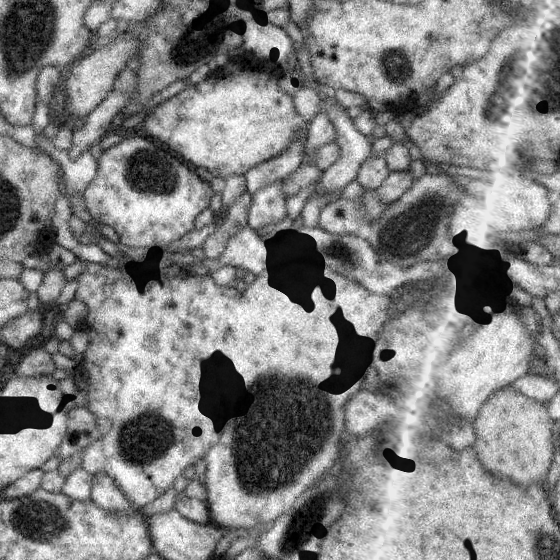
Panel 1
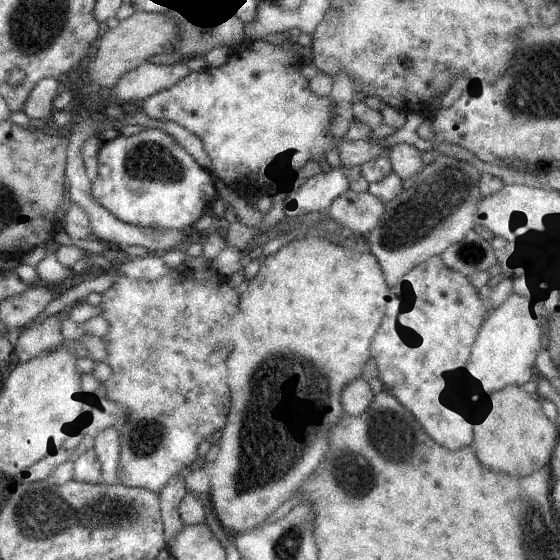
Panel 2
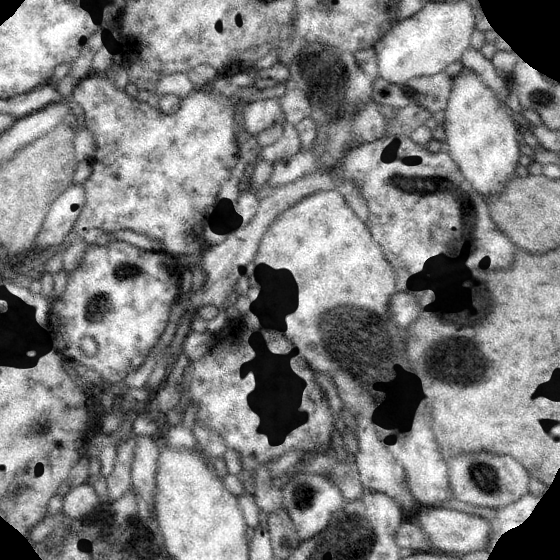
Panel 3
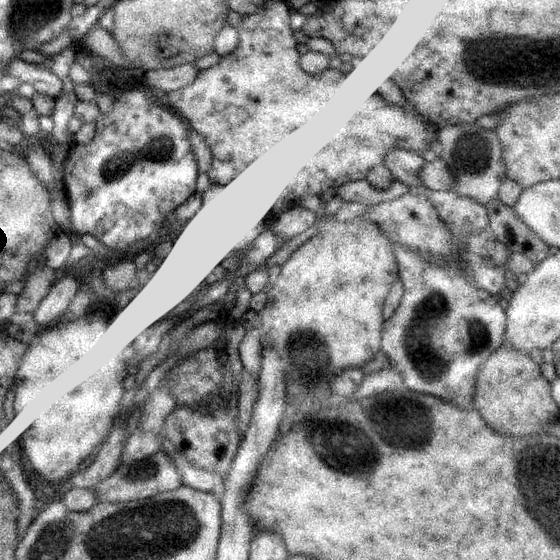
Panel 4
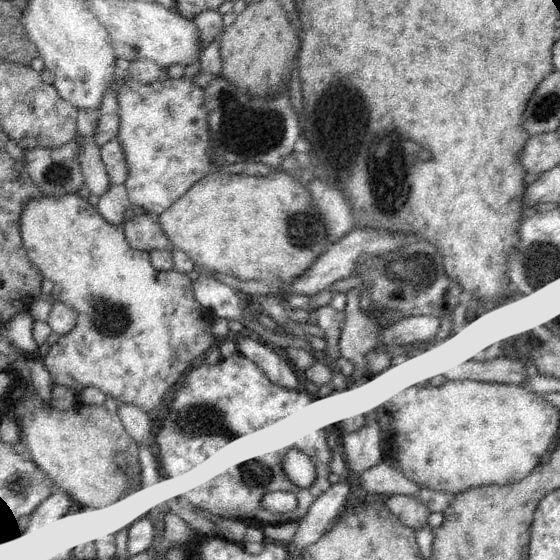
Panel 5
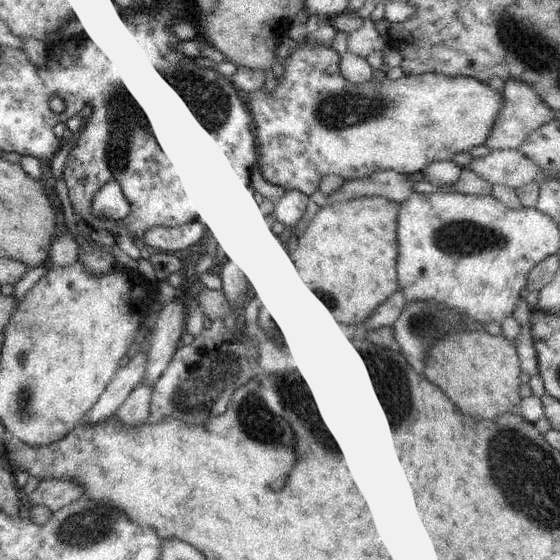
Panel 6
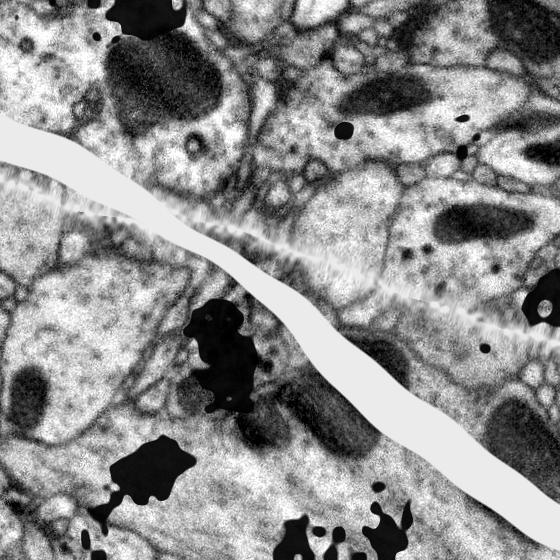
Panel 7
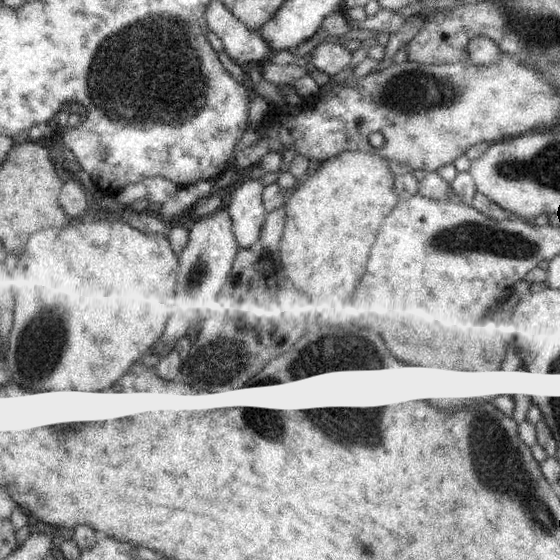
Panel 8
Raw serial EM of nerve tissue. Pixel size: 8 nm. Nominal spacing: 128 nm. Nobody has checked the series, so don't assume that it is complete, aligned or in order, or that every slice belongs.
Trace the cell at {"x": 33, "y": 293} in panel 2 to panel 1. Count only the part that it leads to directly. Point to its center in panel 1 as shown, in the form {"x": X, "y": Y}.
{"x": 16, "y": 334}

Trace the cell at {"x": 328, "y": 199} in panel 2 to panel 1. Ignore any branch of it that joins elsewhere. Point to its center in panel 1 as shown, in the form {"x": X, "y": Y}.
{"x": 354, "y": 149}

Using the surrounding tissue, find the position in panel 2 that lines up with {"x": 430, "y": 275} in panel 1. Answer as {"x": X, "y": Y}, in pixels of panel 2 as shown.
{"x": 431, "y": 267}

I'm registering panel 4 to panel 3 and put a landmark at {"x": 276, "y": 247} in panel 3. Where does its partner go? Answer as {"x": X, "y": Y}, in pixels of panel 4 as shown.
{"x": 309, "y": 262}

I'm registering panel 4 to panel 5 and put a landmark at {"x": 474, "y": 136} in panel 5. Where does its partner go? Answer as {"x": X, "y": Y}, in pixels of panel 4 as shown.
{"x": 312, "y": 524}

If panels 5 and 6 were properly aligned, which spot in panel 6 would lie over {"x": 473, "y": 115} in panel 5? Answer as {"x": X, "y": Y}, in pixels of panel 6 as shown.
{"x": 286, "y": 540}

